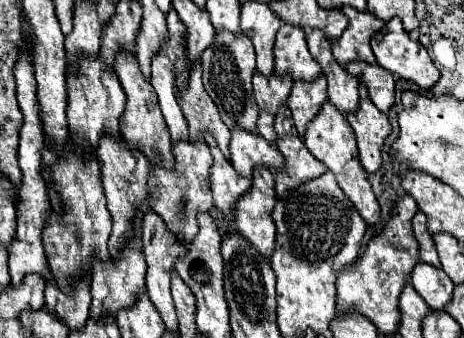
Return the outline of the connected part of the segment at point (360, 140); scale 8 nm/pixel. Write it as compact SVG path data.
M360 85L360 107L356 113L346 117L350 127L354 129L360 163L368 175L376 173L382 163L382 145L390 135L388 117L376 109L376 105L368 99L366 87Z

